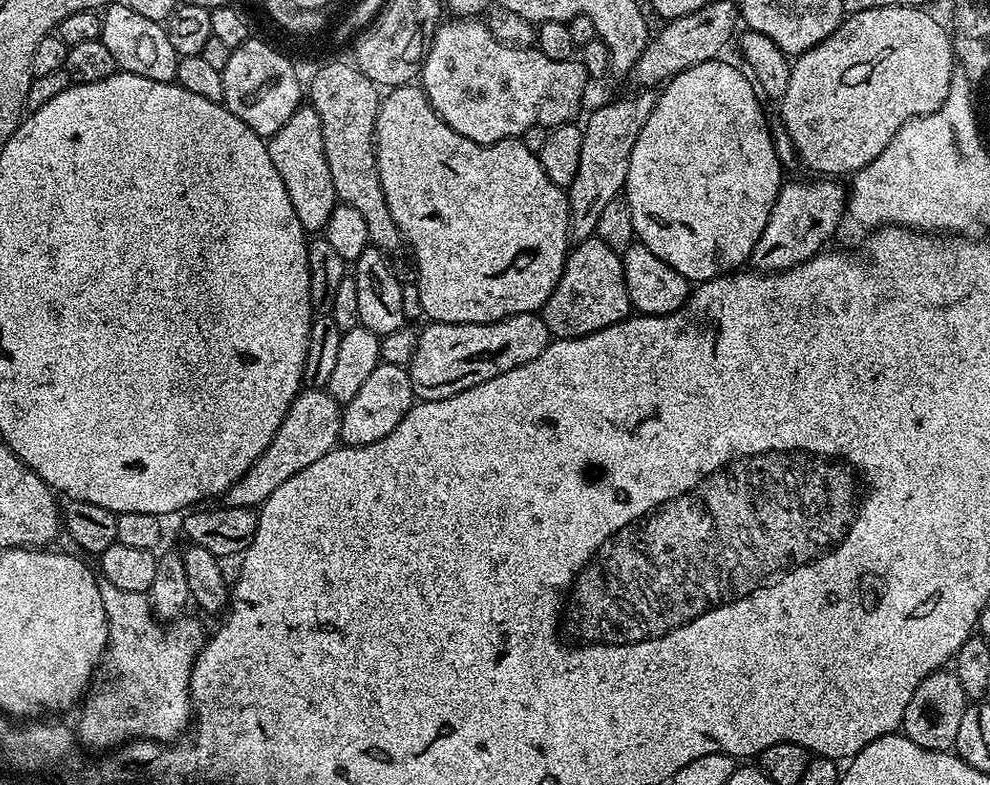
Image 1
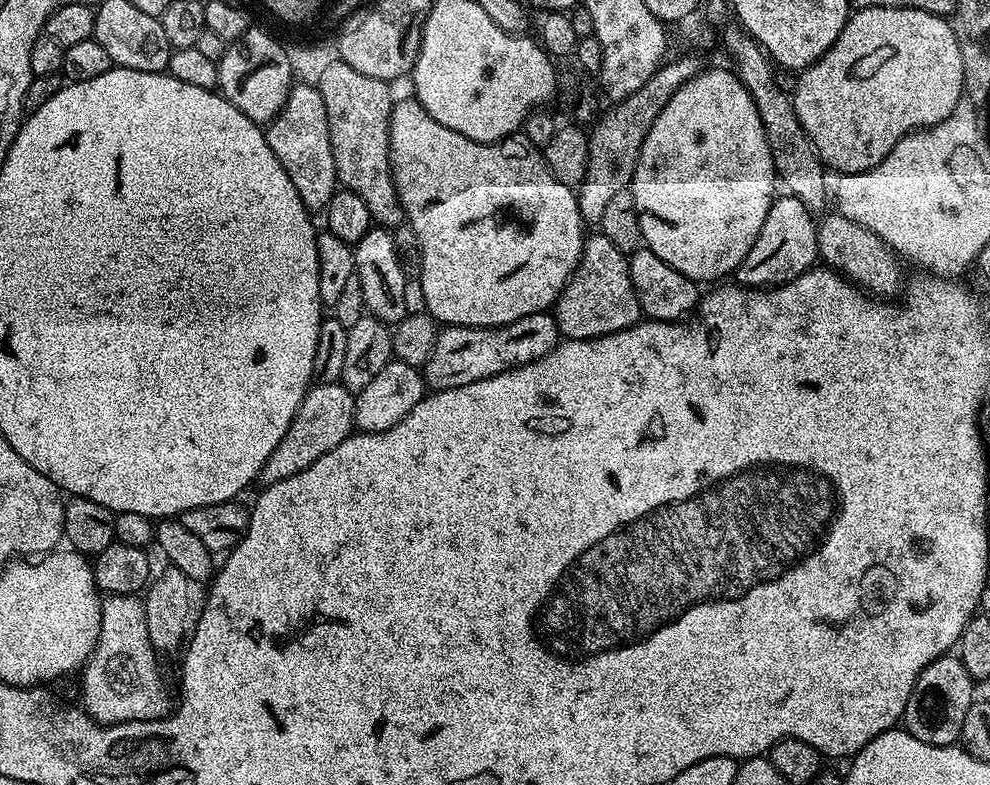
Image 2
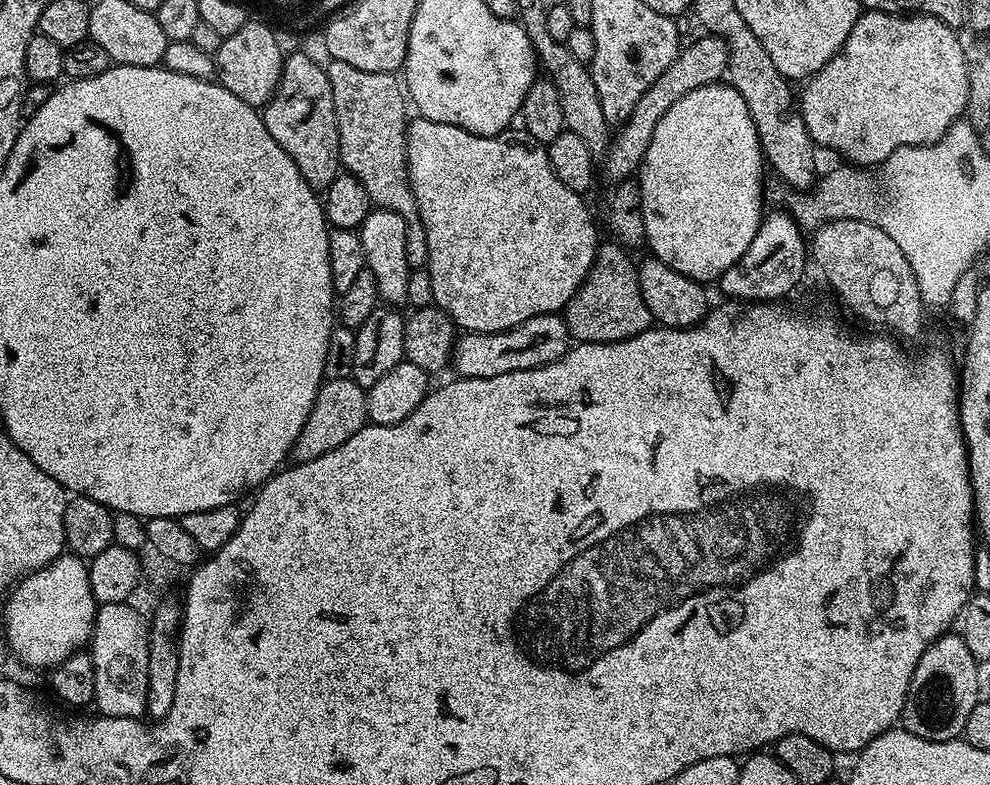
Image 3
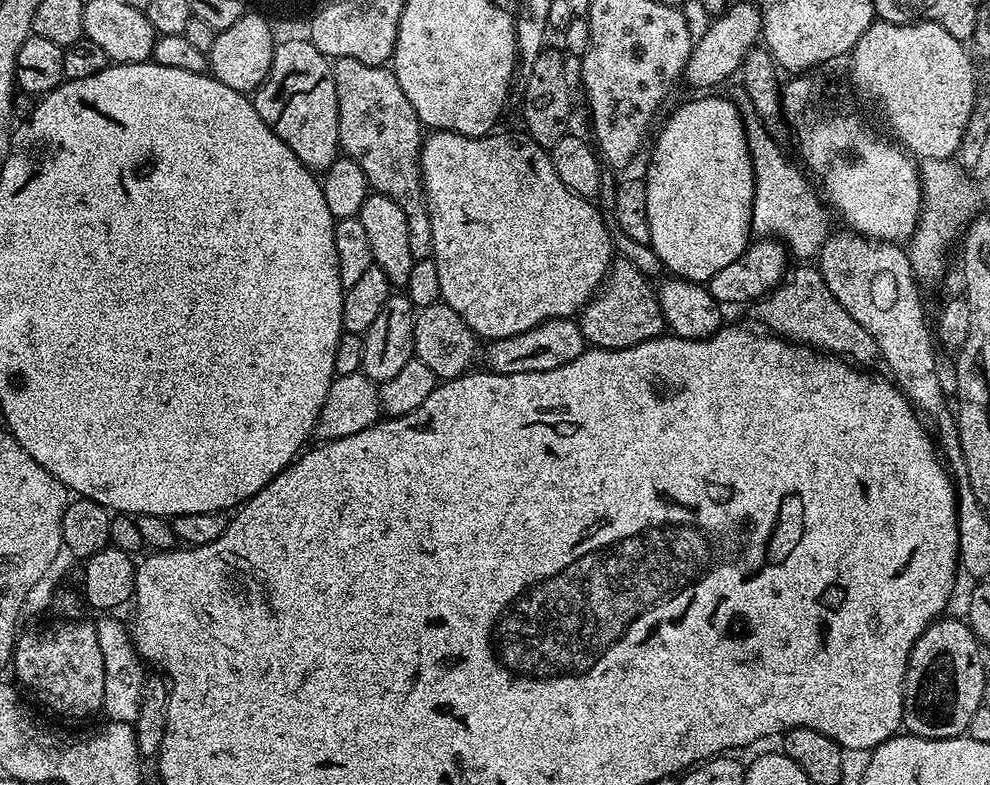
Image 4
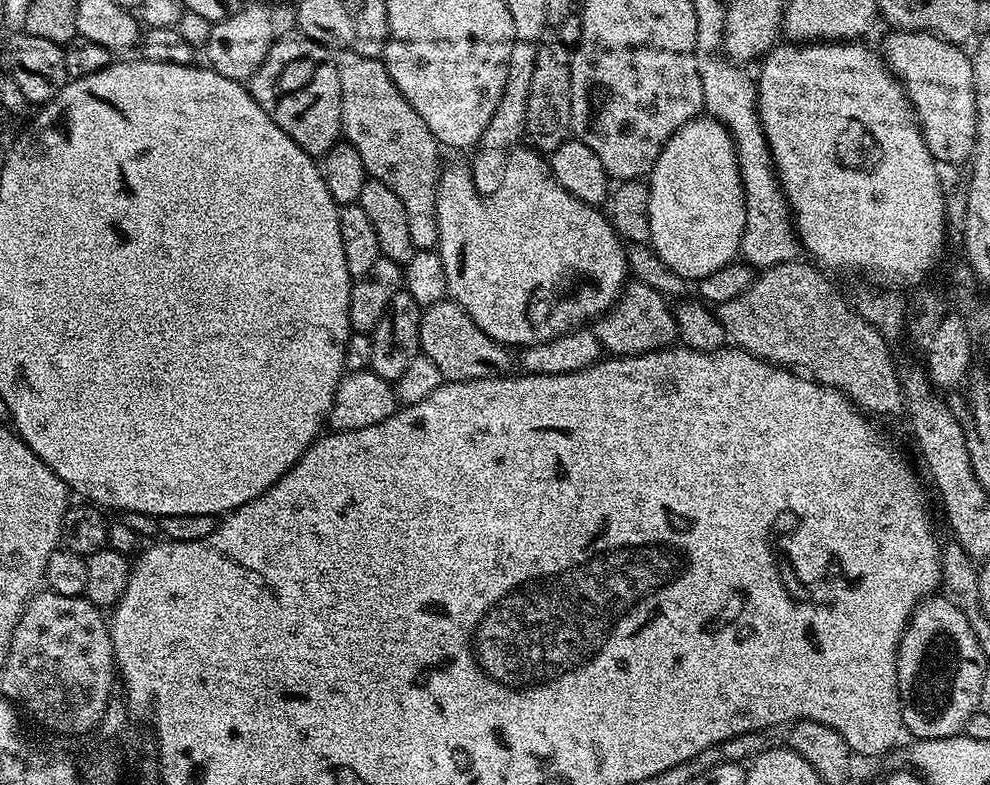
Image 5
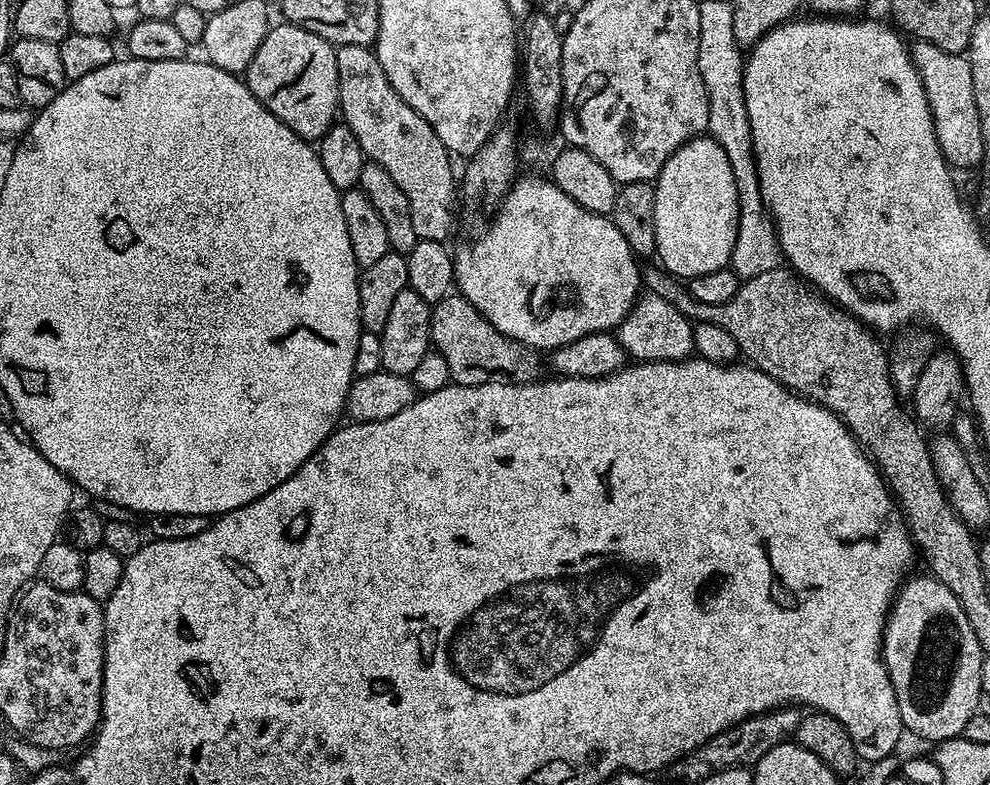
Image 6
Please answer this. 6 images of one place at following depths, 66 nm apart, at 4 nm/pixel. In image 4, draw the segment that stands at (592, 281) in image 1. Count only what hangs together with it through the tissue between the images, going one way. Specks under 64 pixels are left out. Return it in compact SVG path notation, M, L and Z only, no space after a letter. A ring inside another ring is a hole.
M613 259L604 283L596 289L592 299L580 309L578 323L585 341L594 348L629 348L638 342L652 340L665 331L664 315L658 306L656 288L648 285L636 264Z

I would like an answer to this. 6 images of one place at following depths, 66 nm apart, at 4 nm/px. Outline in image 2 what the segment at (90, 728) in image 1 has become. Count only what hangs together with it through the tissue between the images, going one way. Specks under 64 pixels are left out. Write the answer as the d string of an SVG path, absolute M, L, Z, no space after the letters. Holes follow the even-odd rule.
M105 595L100 602L98 642L82 669L84 681L80 688L84 691L84 711L99 724L163 720L170 708L159 662L146 630L143 603L136 596Z

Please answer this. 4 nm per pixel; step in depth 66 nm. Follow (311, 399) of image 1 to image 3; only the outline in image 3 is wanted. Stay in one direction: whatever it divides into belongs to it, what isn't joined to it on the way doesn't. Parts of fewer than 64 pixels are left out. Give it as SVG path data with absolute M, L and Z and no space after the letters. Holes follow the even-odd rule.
M350 378L325 380L314 398L314 406L310 410L306 426L302 426L302 434L298 434L298 438L292 443L291 459L296 462L310 462L314 458L322 458L322 454L334 450L334 446L342 446L346 438L354 438L354 434L358 434L358 430L362 430L367 423L366 389Z

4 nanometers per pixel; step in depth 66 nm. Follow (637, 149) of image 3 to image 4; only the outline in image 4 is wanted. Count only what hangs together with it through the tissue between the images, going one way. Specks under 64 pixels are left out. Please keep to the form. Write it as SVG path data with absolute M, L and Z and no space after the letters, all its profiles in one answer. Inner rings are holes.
M750 2L744 4L729 3L724 11L709 23L705 32L699 33L692 45L692 53L684 67L683 83L696 90L712 90L715 84L737 75L746 58L746 54L757 47L761 39L760 11Z

